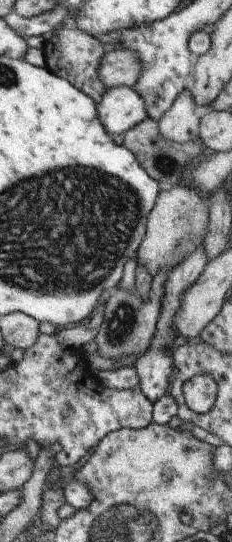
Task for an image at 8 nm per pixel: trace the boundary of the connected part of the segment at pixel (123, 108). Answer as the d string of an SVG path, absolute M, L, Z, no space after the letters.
M124 85L110 87L95 103L95 110L111 137L147 118L145 100L134 87Z

